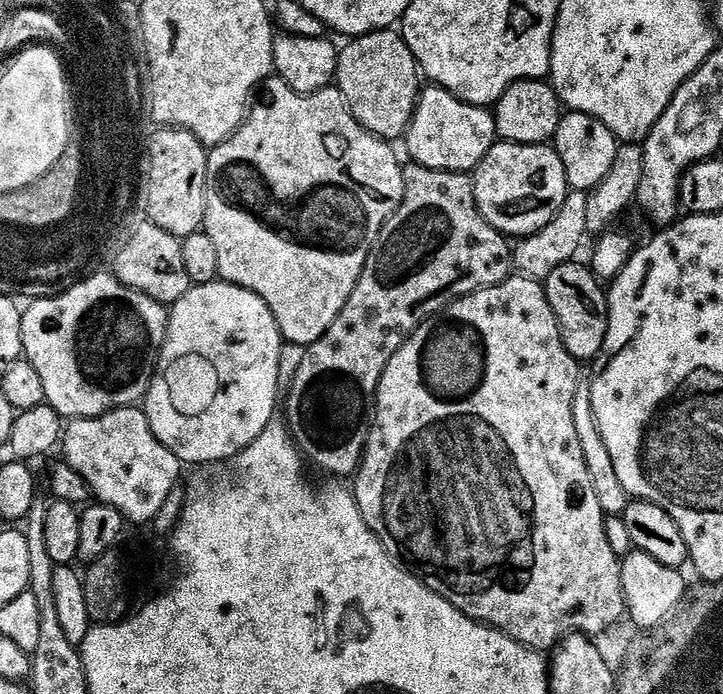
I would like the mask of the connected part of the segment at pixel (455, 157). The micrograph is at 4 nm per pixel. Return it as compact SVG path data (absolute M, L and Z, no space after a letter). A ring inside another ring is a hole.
M428 86L420 93L406 133L411 163L434 170L471 173L497 143L496 117L488 108L479 108L458 99L450 90Z

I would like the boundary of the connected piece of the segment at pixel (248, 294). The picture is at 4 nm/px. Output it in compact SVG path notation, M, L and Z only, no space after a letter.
M213 279L213 284L197 283L178 303L171 305L168 313L168 333L164 339L164 345L160 351L160 361L156 363L156 374L152 378L152 384L148 392L144 395L142 407L146 418L150 422L150 430L154 430L154 438L162 442L180 460L181 465L188 464L216 464L219 460L231 461L246 450L266 430L266 426L277 415L276 412L276 395L282 392L280 382L280 371L278 370L278 358L280 351L285 346L285 339L278 330L278 322L274 314L270 314L270 306L256 292L246 290L242 286L228 284L225 280Z

